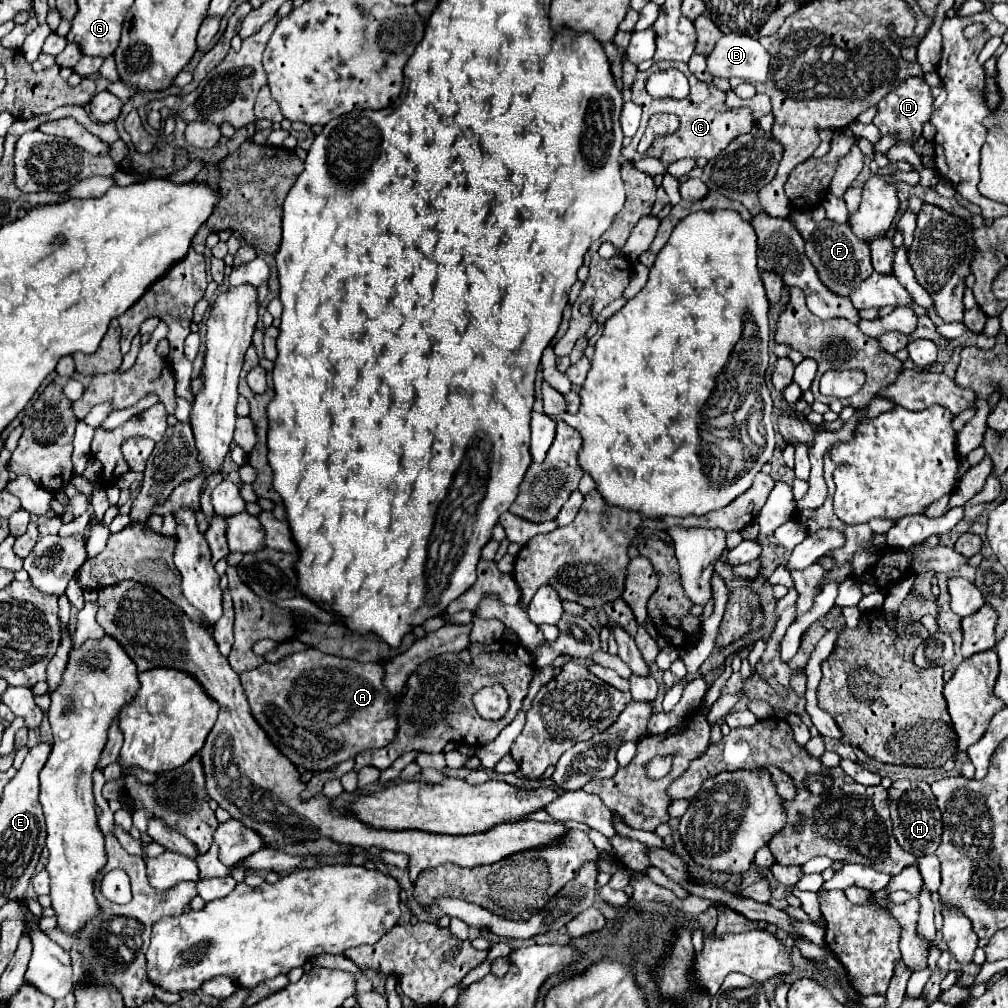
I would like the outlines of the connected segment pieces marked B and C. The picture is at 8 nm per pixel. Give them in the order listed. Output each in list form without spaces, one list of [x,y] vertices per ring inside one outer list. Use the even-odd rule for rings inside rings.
[[[748,34],[722,36],[708,56],[708,70],[712,76],[738,76],[748,82],[766,82],[770,68],[770,54]]]
[[[654,62],[650,70],[646,72],[638,72],[636,80],[632,84],[632,102],[638,104],[642,108],[642,124],[640,128],[644,130],[648,124],[648,118],[656,112],[674,112],[680,118],[680,128],[670,134],[670,148],[650,148],[646,152],[646,156],[654,156],[658,160],[662,160],[666,166],[670,166],[672,162],[678,162],[682,158],[714,158],[718,152],[722,152],[734,138],[738,138],[744,132],[750,132],[754,128],[754,118],[750,114],[748,108],[728,108],[726,106],[726,92],[718,90],[714,84],[706,84],[700,82],[696,76],[690,74],[688,66],[684,62]],[[666,68],[678,68],[682,70],[682,74],[690,80],[690,96],[684,100],[670,100],[670,98],[652,98],[646,88],[644,82],[652,72],[658,70],[666,70]]]

